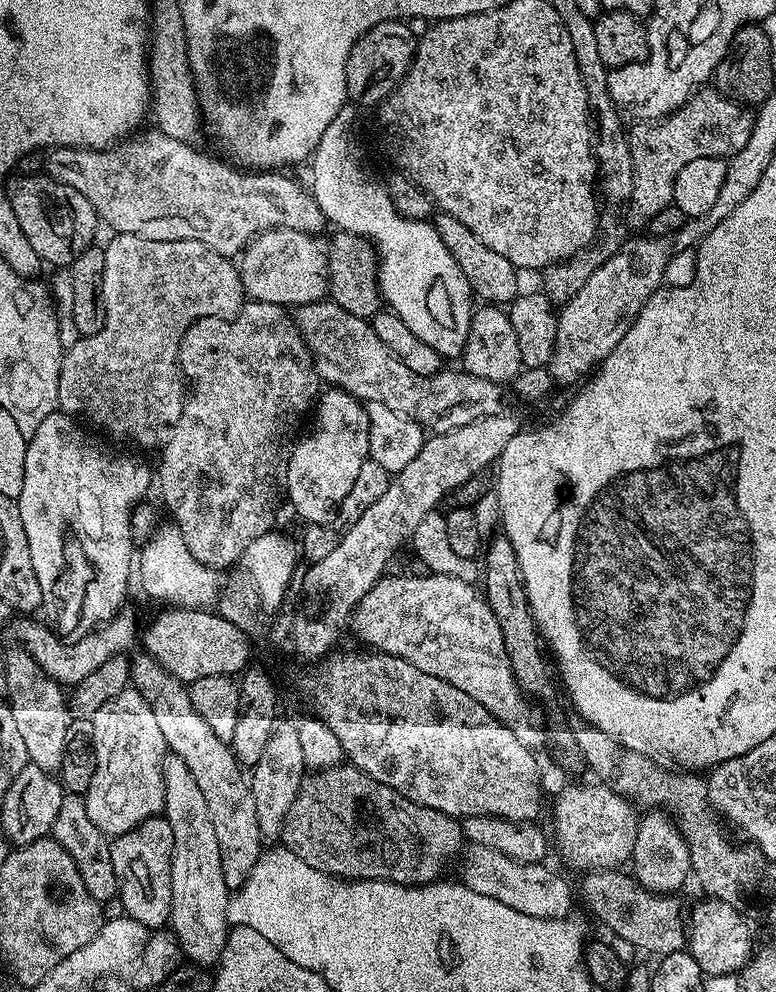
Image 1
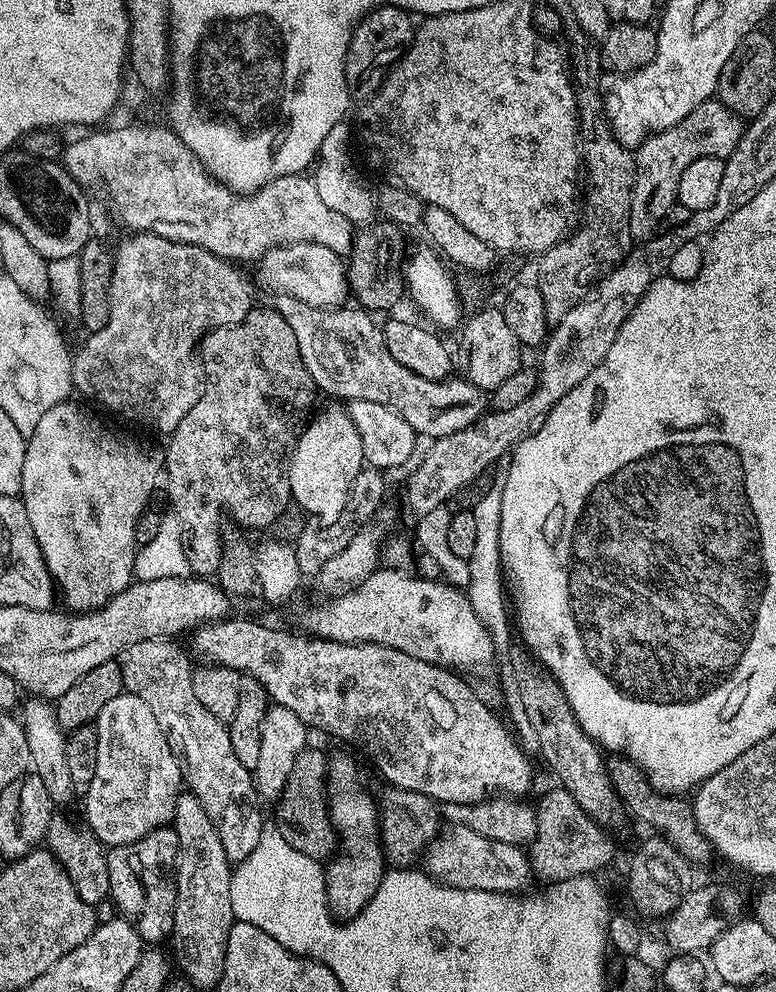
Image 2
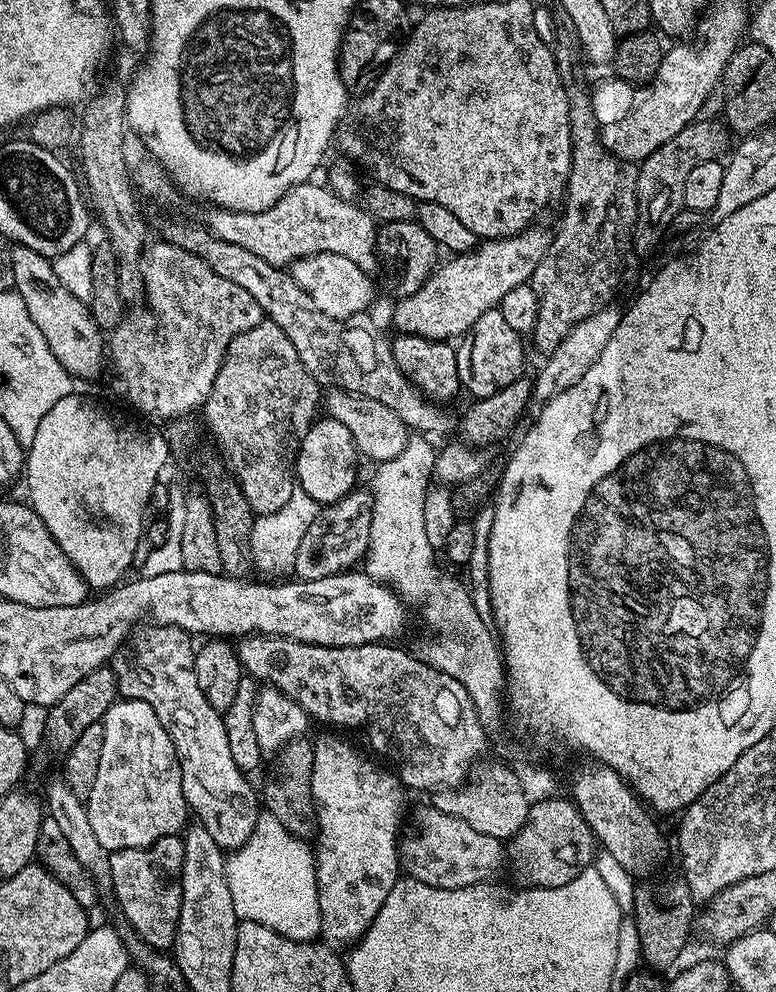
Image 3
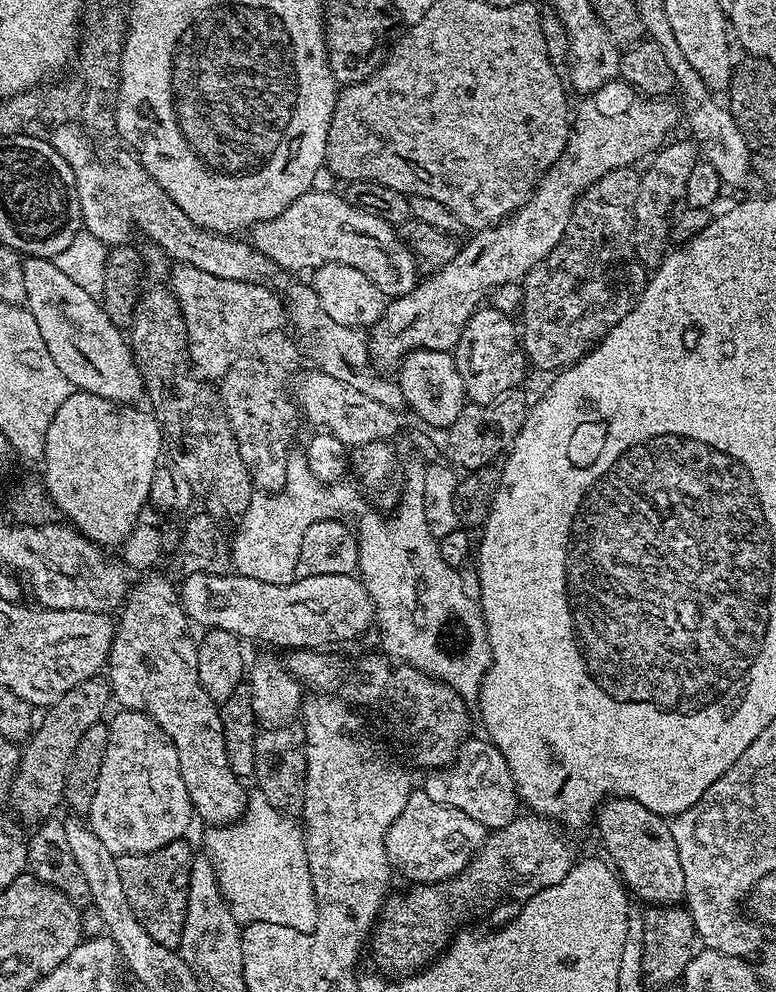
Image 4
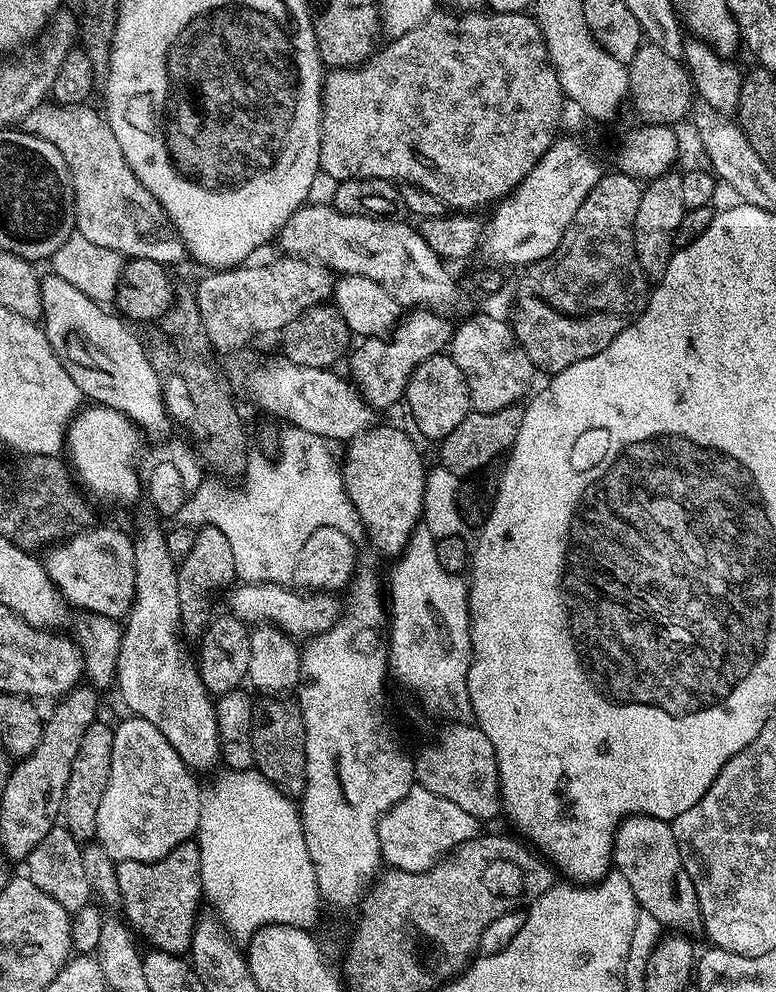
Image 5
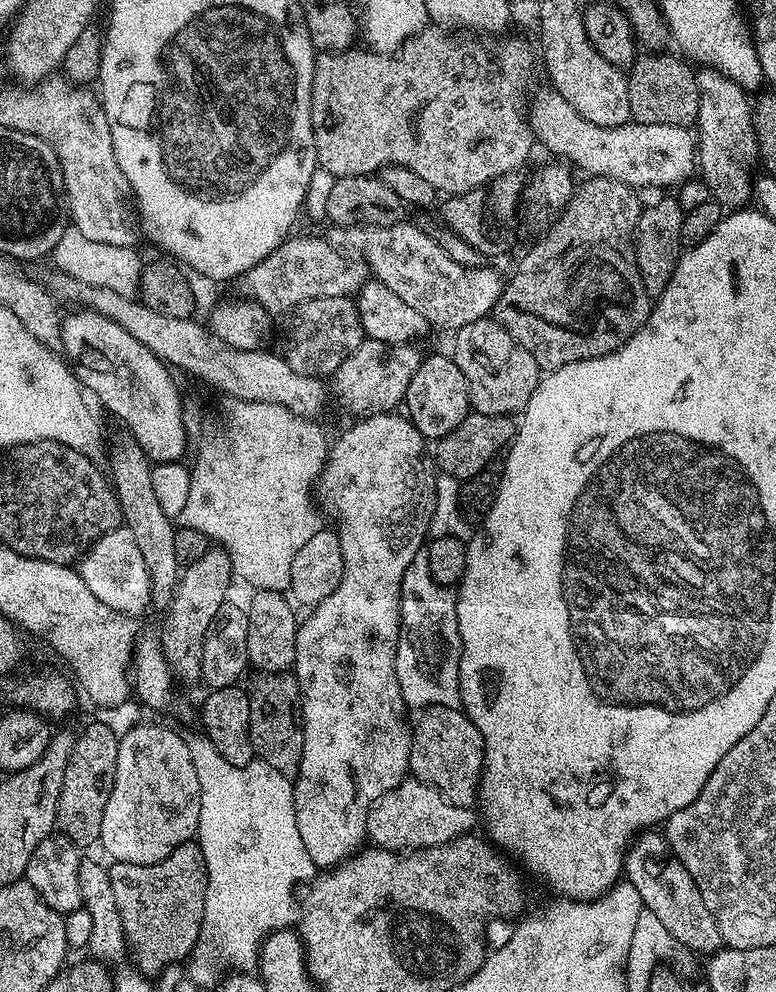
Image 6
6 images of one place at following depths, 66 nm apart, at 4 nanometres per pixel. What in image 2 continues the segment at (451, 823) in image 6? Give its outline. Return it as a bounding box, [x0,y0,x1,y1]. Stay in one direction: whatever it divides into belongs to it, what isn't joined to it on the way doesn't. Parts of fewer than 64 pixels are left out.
[422,824,534,894]

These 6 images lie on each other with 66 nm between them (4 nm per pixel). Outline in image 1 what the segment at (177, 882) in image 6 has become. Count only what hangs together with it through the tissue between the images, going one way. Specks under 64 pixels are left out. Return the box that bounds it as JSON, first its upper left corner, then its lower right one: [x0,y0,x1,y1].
[110,815,174,930]

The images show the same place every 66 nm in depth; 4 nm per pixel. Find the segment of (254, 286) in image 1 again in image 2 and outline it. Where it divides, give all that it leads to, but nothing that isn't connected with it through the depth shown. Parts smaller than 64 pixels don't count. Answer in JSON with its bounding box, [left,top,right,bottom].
[258,242,349,308]

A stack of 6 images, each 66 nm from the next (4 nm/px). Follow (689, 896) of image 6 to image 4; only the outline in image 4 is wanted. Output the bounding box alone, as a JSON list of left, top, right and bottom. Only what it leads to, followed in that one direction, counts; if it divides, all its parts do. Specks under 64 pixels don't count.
[594,797,685,907]

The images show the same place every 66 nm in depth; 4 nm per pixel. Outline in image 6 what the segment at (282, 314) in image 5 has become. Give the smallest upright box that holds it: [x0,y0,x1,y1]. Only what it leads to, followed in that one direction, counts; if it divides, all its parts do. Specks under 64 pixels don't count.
[242,235,370,314]

